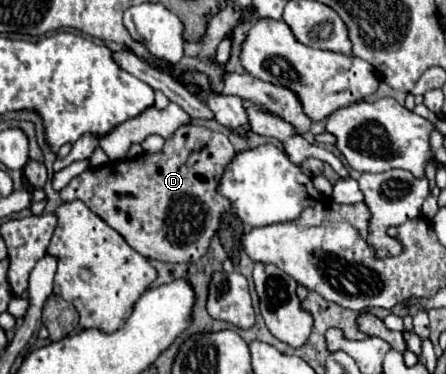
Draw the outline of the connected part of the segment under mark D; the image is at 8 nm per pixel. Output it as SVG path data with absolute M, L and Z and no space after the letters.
M187 124L181 126L169 140L165 140L165 148L161 152L141 154L131 160L89 168L83 174L75 176L59 194L65 202L85 202L97 216L101 216L111 228L115 228L131 248L135 248L145 258L173 264L197 262L207 254L211 238L219 230L221 216L231 210L231 202L227 202L227 198L217 192L219 178L223 178L223 170L227 168L227 162L231 162L231 158L235 158L235 148L225 134Z

